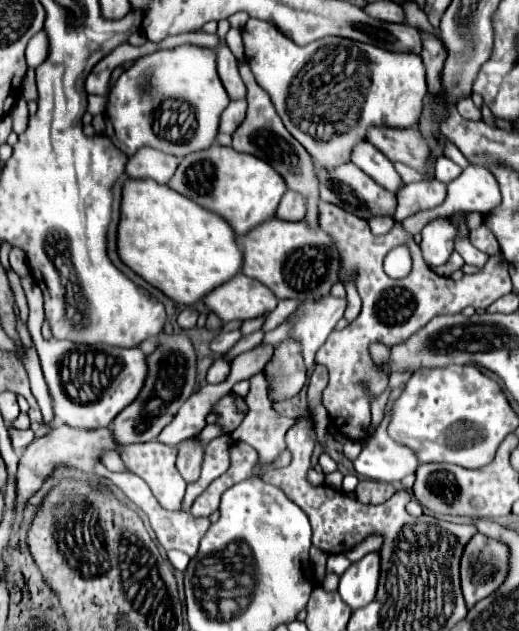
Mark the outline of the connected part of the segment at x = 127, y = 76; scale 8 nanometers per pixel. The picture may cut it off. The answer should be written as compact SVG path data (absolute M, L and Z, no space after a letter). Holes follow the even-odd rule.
M183 45L175 47L171 51L157 51L153 55L145 55L137 59L129 69L123 71L123 75L115 81L109 103L105 109L105 135L113 141L115 147L119 147L125 155L133 155L141 147L153 147L163 153L171 153L175 157L185 157L187 153L203 151L213 145L217 133L219 133L219 119L223 109L229 105L227 91L223 89L223 83L215 69L215 51ZM165 99L179 99L191 103L195 109L197 129L195 135L187 143L171 143L167 139L161 139L153 131L153 115Z

